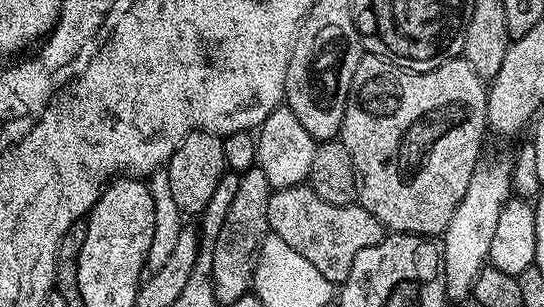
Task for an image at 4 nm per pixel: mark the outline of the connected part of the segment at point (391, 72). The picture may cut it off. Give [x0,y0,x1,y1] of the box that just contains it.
[340,53,488,238]

